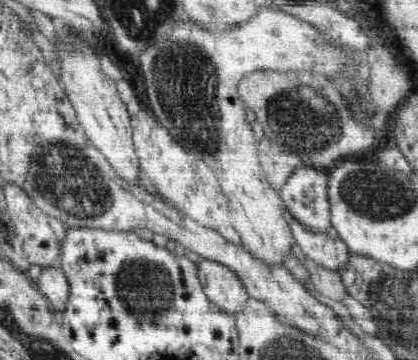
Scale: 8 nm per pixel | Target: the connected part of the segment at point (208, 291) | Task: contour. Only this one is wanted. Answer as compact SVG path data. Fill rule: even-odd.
M197 259L198 278L204 294L223 312L234 315L249 294L229 267L209 259Z

